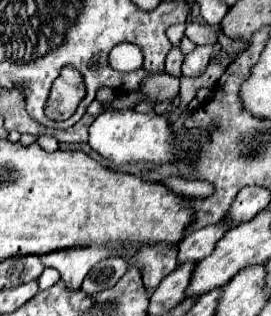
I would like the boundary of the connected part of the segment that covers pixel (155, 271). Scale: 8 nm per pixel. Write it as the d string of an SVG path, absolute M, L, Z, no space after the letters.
M150 245L148 249L140 249L134 257L130 257L128 267L136 267L140 271L146 289L156 289L160 285L160 281L176 269L176 255L178 255L176 247L170 247L170 245L154 245L152 247Z

